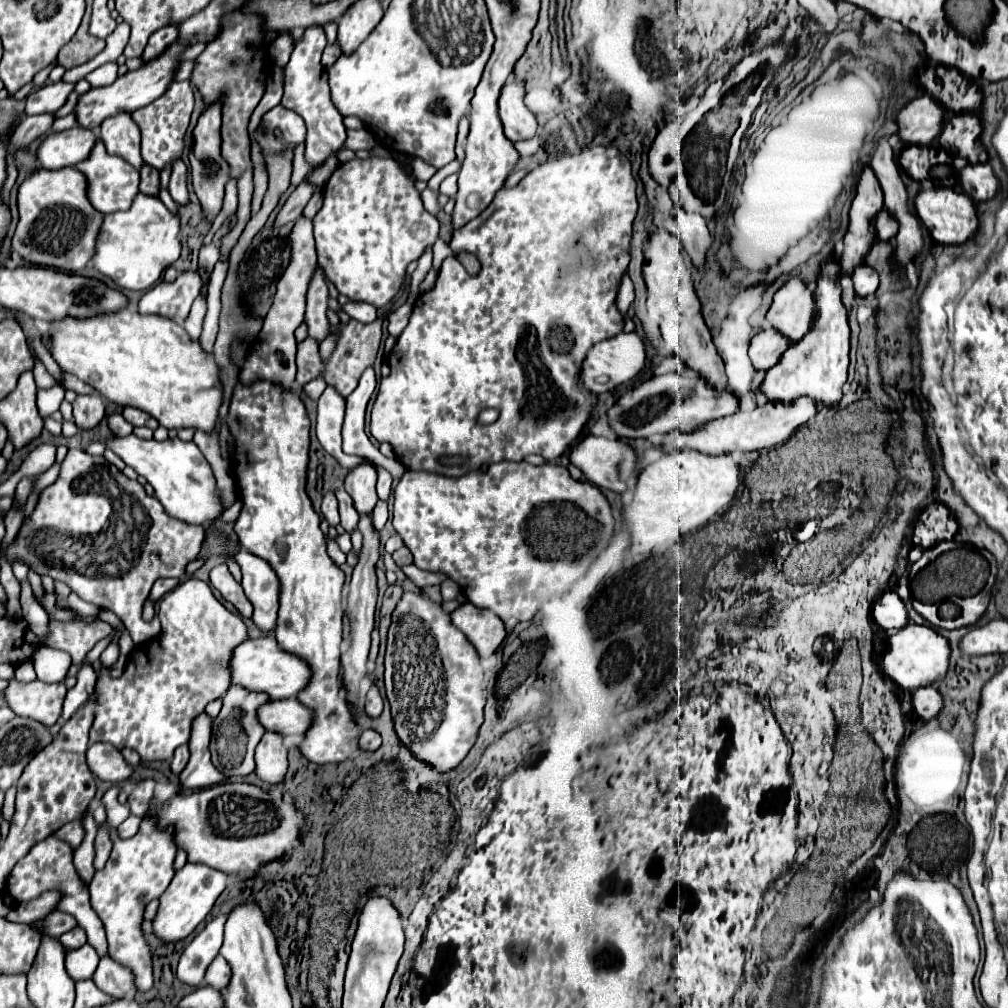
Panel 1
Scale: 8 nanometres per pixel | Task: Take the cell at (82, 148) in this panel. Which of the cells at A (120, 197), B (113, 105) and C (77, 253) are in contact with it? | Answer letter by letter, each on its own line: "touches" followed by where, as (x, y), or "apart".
A: touches (89, 155)
B: touches (87, 129)
C: touches (58, 168)

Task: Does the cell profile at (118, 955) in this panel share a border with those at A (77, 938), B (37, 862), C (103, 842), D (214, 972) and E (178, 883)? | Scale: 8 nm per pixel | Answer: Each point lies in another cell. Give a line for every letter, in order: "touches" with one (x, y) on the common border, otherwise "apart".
A: apart
B: touches (92, 906)
C: touches (109, 855)
D: apart
E: touches (169, 885)

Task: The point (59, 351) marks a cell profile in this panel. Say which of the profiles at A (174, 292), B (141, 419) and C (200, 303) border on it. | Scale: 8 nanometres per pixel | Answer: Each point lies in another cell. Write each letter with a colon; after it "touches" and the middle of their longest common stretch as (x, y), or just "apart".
A: touches (158, 315)
B: touches (144, 411)
C: touches (188, 333)

